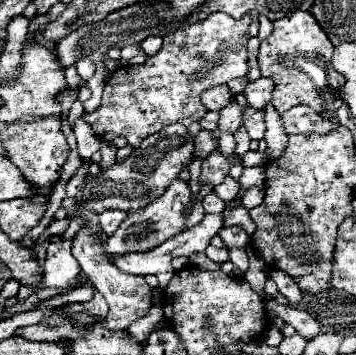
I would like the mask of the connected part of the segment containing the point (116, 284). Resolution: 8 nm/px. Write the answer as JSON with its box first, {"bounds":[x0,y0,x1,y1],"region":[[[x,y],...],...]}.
{"bounds":[72,228,152,330],"region":[[[82,228],[72,240],[72,254],[78,260],[82,272],[88,274],[88,278],[92,280],[92,286],[106,298],[106,302],[110,306],[110,312],[106,316],[106,328],[126,330],[134,320],[142,318],[148,312],[148,308],[152,306],[152,288],[146,284],[144,276],[126,274],[126,272],[120,272],[116,266],[112,266],[102,250],[102,244],[104,242],[98,238],[96,232],[92,232],[90,228],[88,230]]]}

